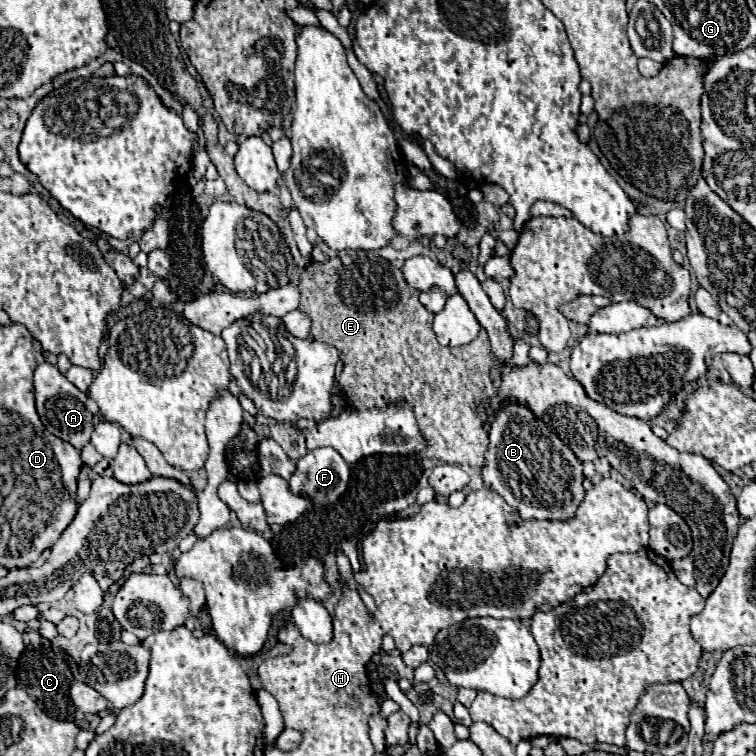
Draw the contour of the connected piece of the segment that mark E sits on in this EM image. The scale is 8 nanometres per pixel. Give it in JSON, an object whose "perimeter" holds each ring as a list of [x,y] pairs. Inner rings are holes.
{"perimeter":[[[366,252],[354,254],[352,258],[346,258],[346,262],[342,262],[338,256],[324,264],[310,262],[298,286],[302,292],[300,310],[312,318],[310,334],[314,340],[328,342],[340,350],[344,370],[338,382],[348,398],[348,404],[352,404],[356,410],[366,410],[404,398],[412,406],[420,432],[428,442],[428,448],[420,456],[436,458],[448,464],[468,464],[474,468],[482,468],[486,464],[484,454],[488,448],[488,432],[482,426],[484,408],[476,408],[476,404],[482,402],[482,398],[496,394],[496,388],[488,376],[494,360],[490,356],[490,342],[484,330],[480,330],[478,338],[468,346],[440,346],[432,332],[434,314],[420,304],[418,290],[408,286],[402,272],[388,260],[380,256],[368,256]]]}

